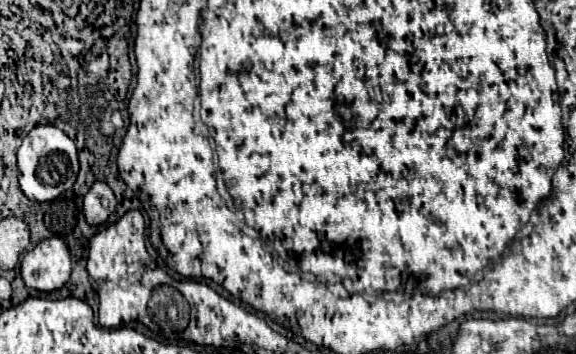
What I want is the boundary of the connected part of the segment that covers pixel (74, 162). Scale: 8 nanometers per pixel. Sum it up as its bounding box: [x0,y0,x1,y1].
[17,124,79,202]

